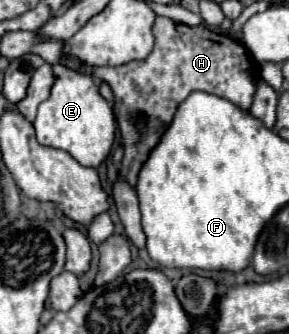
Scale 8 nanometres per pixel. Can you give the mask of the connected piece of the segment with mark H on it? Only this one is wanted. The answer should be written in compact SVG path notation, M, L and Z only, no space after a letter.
M157 17L153 33L155 47L147 59L133 61L121 67L83 69L109 83L115 93L113 111L125 147L119 175L131 187L135 187L141 165L147 161L151 149L165 133L175 109L181 101L189 97L189 93L207 91L217 97L229 99L237 107L249 111L255 93L255 79L259 77L253 57L233 37L211 33L203 27L187 27L183 23L173 23L165 17Z

